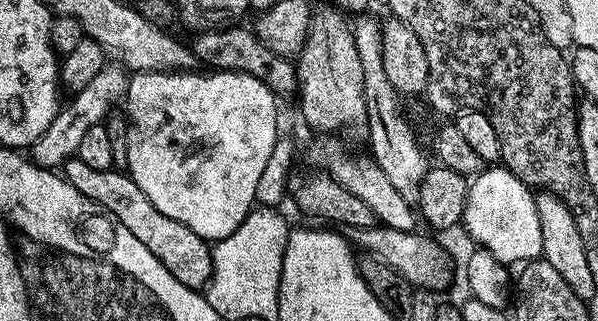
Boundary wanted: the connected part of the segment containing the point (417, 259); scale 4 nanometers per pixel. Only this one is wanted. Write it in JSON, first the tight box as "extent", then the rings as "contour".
{"extent":[345,225,453,293],"contour":[[[376,225],[374,227],[349,227],[345,235],[360,252],[374,255],[385,265],[397,269],[401,277],[411,283],[412,288],[442,293],[451,283],[451,267],[453,260],[445,248],[434,238],[419,235],[418,230],[402,231],[392,227]]]}

